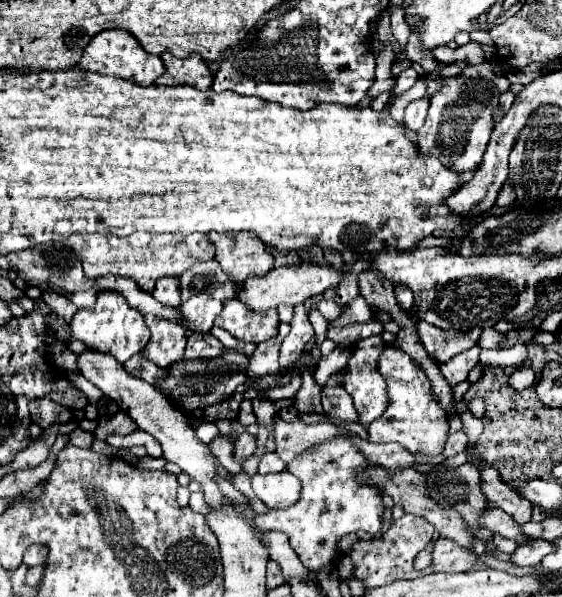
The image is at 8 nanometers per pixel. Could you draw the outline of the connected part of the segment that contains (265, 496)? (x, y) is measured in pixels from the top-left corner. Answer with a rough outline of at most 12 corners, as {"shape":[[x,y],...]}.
{"shape":[[291,473],[255,475],[255,495],[269,509],[291,507],[301,483]]}

